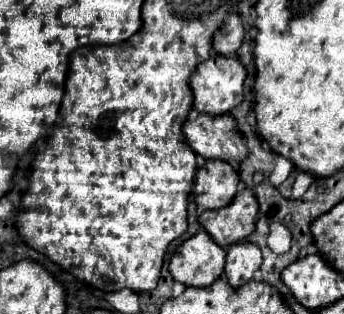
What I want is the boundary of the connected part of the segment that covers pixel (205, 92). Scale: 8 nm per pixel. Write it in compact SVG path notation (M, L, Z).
M212 52L210 58L204 60L190 78L190 86L194 90L194 110L214 116L228 114L244 98L244 80L246 80L246 68L238 58L218 56L216 52Z

